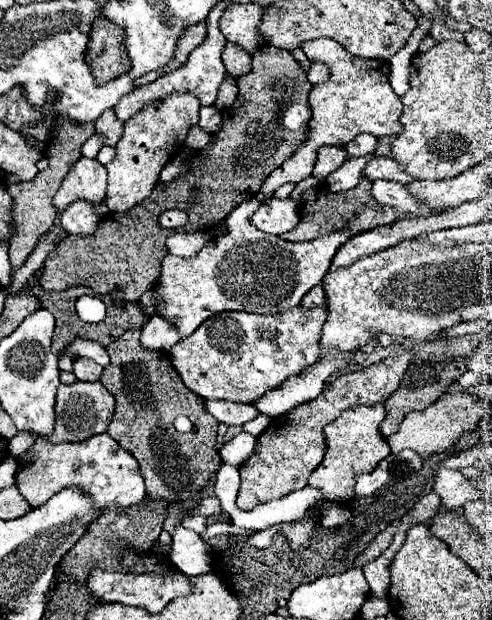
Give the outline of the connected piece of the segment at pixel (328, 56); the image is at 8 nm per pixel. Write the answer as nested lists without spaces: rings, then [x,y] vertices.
[[[317,38],[303,42],[299,46],[305,56],[311,62],[323,62],[329,68],[329,80],[323,84],[315,84],[309,92],[309,106],[311,106],[311,120],[309,120],[309,132],[305,142],[297,148],[297,152],[281,164],[275,172],[271,172],[261,186],[259,194],[255,196],[259,202],[265,202],[267,198],[273,196],[273,192],[285,184],[285,182],[295,182],[299,184],[301,180],[311,176],[313,164],[317,160],[317,148],[321,146],[343,146],[351,142],[357,134],[369,132],[377,138],[381,136],[397,136],[403,126],[399,122],[401,116],[401,98],[393,92],[389,84],[389,62],[383,60],[365,60],[361,56],[349,56],[341,44],[327,40],[327,38]]]

